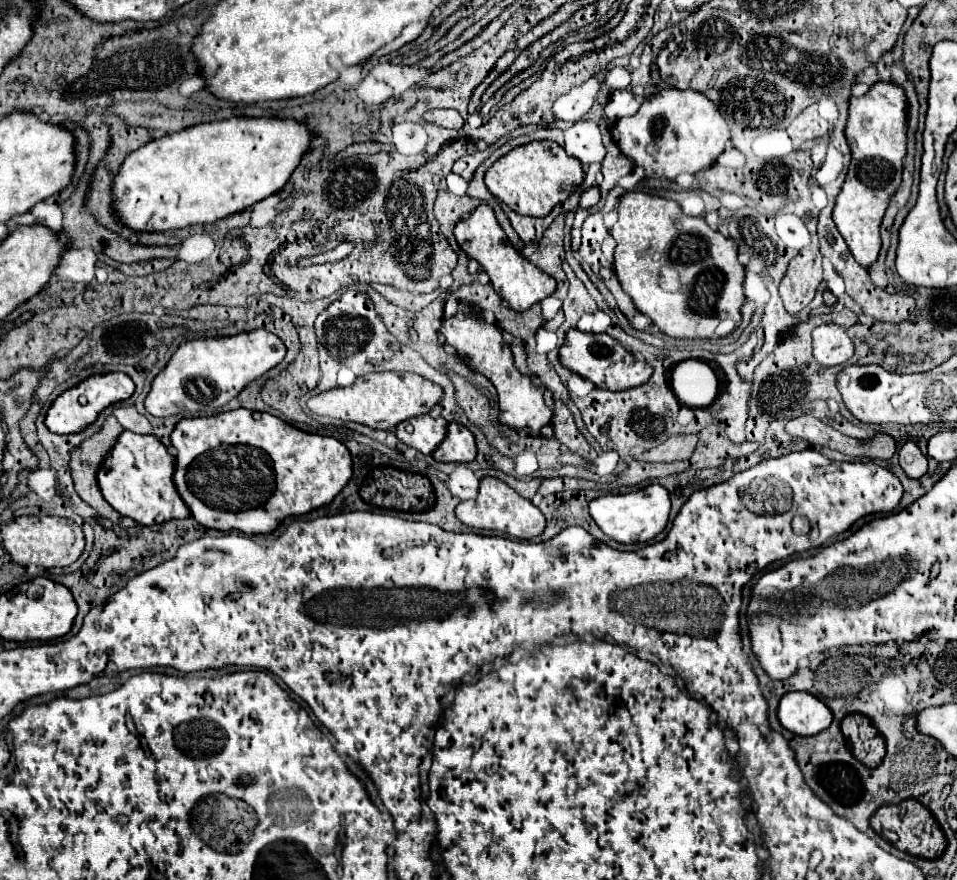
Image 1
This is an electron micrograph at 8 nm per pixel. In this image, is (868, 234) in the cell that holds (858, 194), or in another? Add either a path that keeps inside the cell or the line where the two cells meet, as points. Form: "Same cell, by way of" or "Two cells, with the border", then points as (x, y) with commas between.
Same cell, by way of (866, 220)

